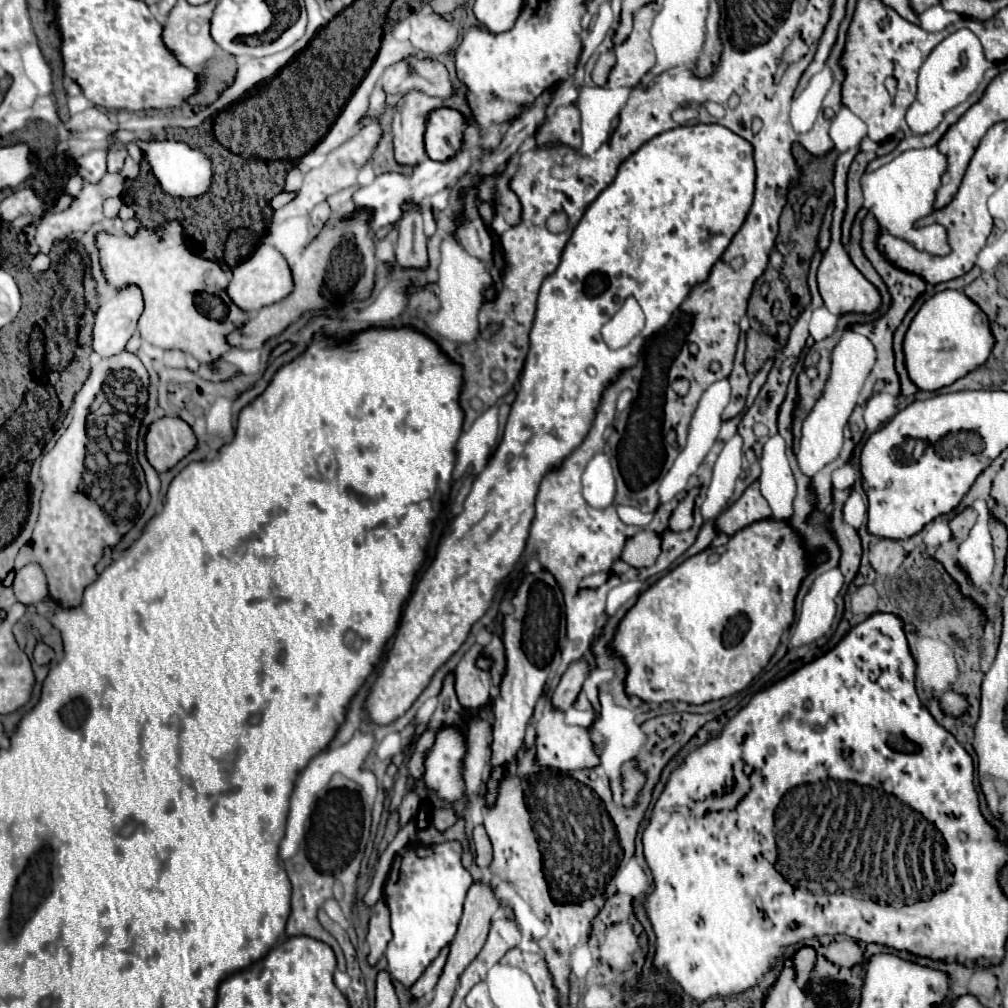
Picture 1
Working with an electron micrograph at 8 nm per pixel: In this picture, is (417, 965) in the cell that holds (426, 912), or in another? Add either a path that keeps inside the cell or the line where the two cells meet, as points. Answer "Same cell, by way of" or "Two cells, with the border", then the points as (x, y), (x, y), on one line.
Same cell, by way of (416, 964)

